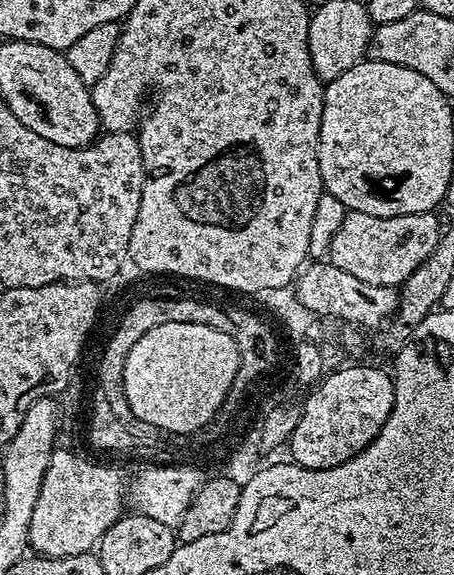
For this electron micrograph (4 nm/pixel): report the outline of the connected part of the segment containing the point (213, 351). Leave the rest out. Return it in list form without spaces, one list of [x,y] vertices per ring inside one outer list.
[[[161,324],[161,328],[149,328],[149,332],[133,344],[129,360],[125,360],[123,391],[134,415],[141,420],[171,433],[191,436],[214,421],[237,376],[238,366],[238,344],[232,335],[217,332],[217,328],[205,324]]]

